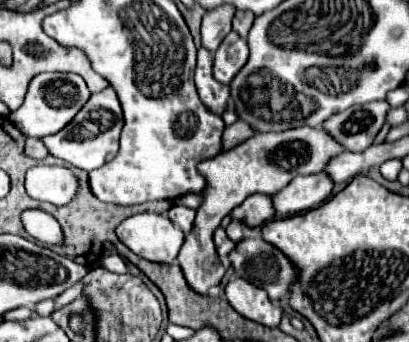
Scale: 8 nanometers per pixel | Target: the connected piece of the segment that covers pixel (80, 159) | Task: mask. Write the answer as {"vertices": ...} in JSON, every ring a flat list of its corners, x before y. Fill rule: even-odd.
{"vertices":[[108,86,102,92,90,94,86,106,82,106,82,110,72,118,72,122,68,126,64,126,58,134,42,138,42,142,44,142,50,156,60,158,80,170,92,172,116,156,122,124,124,122,122,122,120,102,116,98,116,92],[108,152,110,152,110,156,108,156]]}

